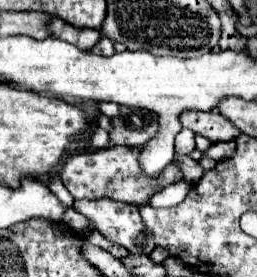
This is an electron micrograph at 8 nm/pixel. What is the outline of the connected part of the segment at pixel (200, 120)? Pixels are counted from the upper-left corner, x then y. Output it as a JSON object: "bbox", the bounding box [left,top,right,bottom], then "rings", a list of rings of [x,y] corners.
{"bbox":[181,112,241,144],"rings":[[[185,112],[181,116],[181,124],[195,134],[205,136],[213,144],[237,140],[241,134],[241,130],[235,128],[231,120],[227,120],[219,112]]]}

